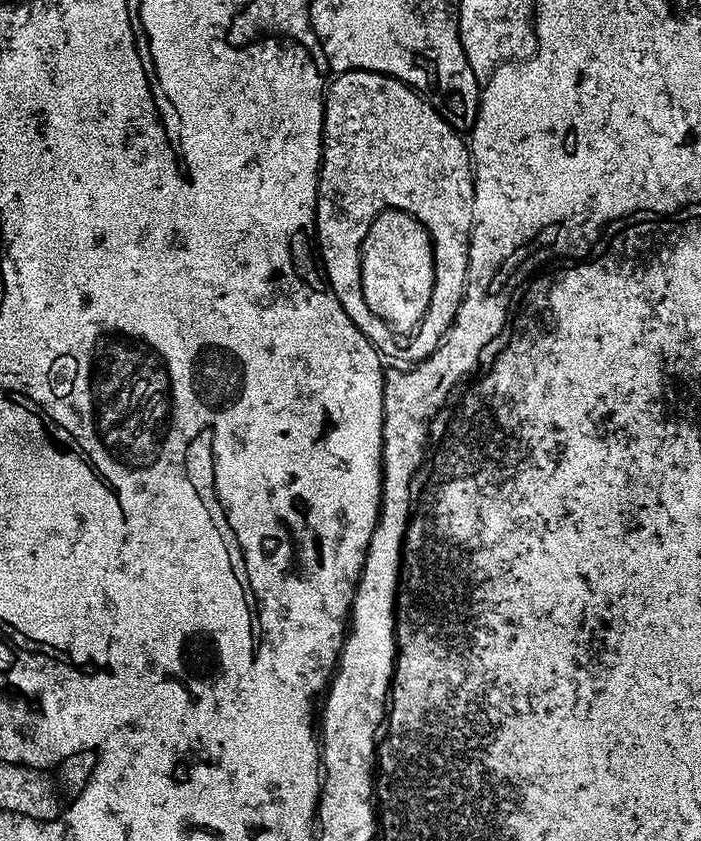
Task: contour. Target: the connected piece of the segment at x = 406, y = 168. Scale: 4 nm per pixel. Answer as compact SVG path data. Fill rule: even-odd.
M361 68L351 72L341 72L327 85L324 93L324 130L322 133L322 151L320 153L320 185L316 191L316 235L314 240L318 245L318 260L322 265L322 275L334 290L338 302L342 302L342 310L346 310L346 318L350 318L350 322L354 322L354 326L358 326L358 330L362 330L364 337L376 347L376 351L380 353L381 357L388 358L388 356L393 356L396 360L419 362L426 359L430 354L434 354L434 350L440 348L444 335L448 333L449 328L452 327L453 322L456 320L458 306L462 302L464 291L466 290L466 282L468 281L468 243L472 237L472 215L474 214L475 197L476 186L469 145L461 133L444 121L439 107L431 99L425 98L416 89L411 88L400 80L396 80L393 76L387 76L385 72L367 72ZM385 208L399 208L402 211L409 212L414 218L424 224L432 239L434 274L436 277L433 282L433 294L430 296L426 319L428 336L420 336L421 334L396 335L395 332L392 332L390 326L384 324L382 318L378 318L377 314L370 310L370 307L366 304L366 299L363 298L363 292L360 289L360 247L363 245L363 239L366 238L367 228L370 226L372 219Z

